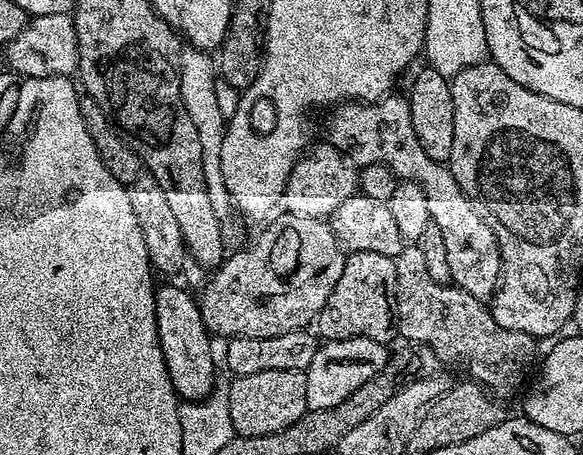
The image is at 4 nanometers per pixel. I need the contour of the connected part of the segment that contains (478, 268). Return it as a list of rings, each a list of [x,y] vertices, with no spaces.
[[[396,92],[389,93],[387,96],[380,98],[376,102],[350,102],[337,105],[331,111],[332,114],[328,118],[328,138],[326,138],[327,145],[338,148],[341,154],[345,155],[353,166],[359,168],[366,164],[386,164],[386,168],[390,168],[395,172],[397,179],[411,180],[417,182],[422,188],[422,192],[426,192],[426,205],[430,207],[430,216],[432,222],[438,224],[439,230],[442,232],[442,241],[446,244],[446,257],[450,263],[450,276],[455,285],[461,286],[466,292],[470,292],[470,296],[479,298],[481,300],[491,299],[492,295],[496,293],[496,287],[500,284],[500,249],[498,248],[498,240],[494,236],[494,232],[490,232],[490,224],[486,224],[482,220],[482,216],[478,216],[478,212],[474,212],[474,204],[470,204],[468,197],[462,192],[462,188],[458,188],[458,180],[454,180],[454,176],[449,172],[447,165],[443,162],[435,162],[430,160],[430,156],[426,156],[426,152],[422,152],[422,144],[418,144],[418,136],[414,136],[414,124],[410,121],[410,104],[407,97],[396,95]]]

